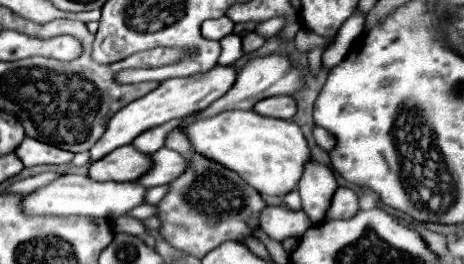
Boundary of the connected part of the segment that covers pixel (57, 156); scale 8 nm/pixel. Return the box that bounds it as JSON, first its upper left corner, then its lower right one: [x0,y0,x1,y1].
[16,137,72,167]

